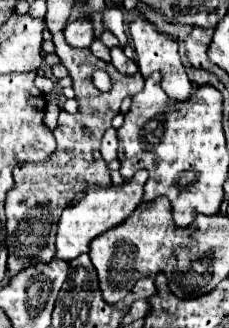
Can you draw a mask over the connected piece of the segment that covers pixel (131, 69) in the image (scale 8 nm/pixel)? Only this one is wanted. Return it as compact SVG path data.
M112 48L110 50L110 56L112 56L112 66L120 72L120 74L126 74L126 76L134 76L138 72L138 66L120 50L120 48Z

